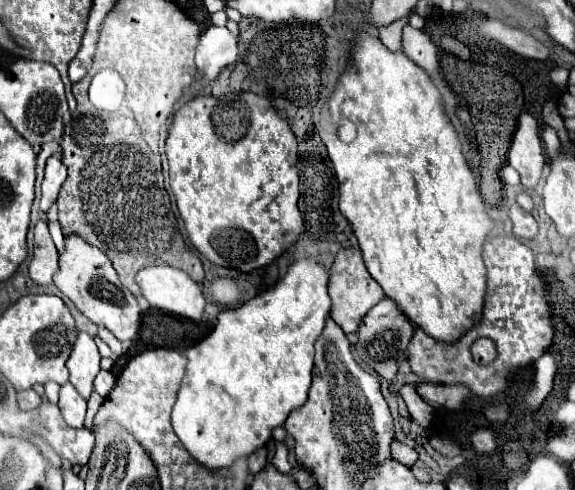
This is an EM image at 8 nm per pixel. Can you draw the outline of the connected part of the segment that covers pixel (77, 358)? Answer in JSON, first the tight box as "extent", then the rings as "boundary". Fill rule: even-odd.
{"extent":[67,332,99,400],"boundary":[[[79,332],[77,344],[73,346],[73,352],[67,360],[69,368],[69,382],[75,386],[75,390],[87,400],[93,392],[93,380],[99,374],[99,350],[95,346],[95,340]]]}

